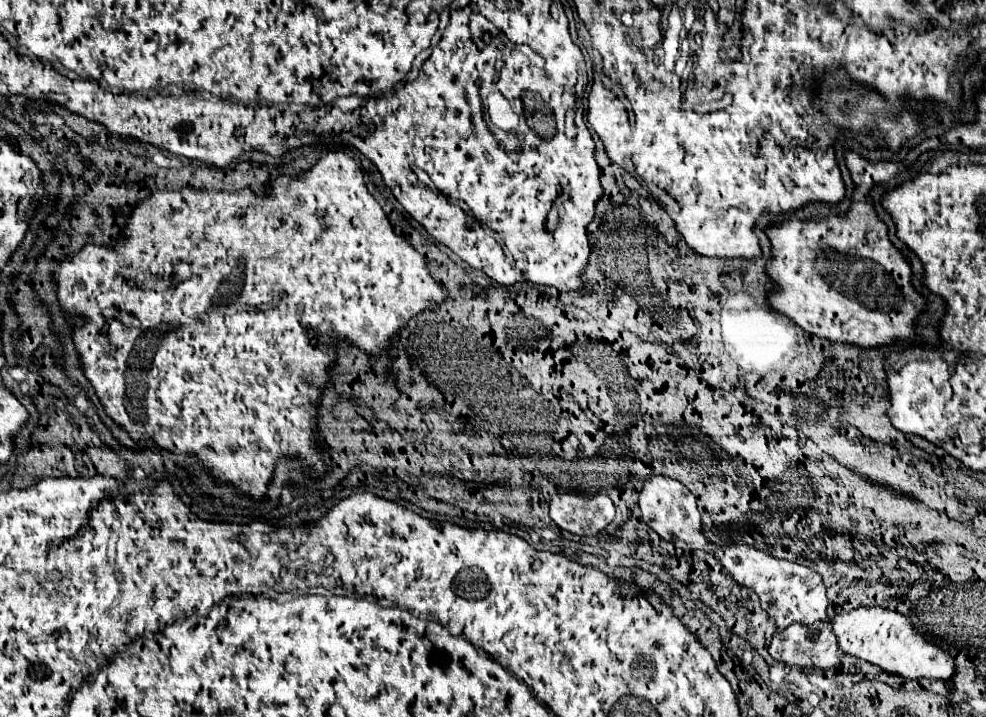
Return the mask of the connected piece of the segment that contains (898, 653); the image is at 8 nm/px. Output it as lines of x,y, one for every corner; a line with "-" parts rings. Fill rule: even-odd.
878,606
856,608
848,612
848,616
832,618
832,622
840,650
866,662
872,662
886,672
900,674
904,678
944,678
944,680
948,680
954,672
952,658
942,648
934,646
934,642
920,636
912,628
910,618
902,616
900,612
884,610

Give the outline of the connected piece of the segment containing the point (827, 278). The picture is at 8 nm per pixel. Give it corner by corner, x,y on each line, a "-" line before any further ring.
852,152
846,154
846,164
856,184
852,208
846,216
830,216
826,220
788,220
766,230
774,254
774,260
766,270
776,286
774,292
770,292
770,304
806,332
826,340
852,344
864,350
878,350
900,340
918,344
914,326
916,318
924,314
928,300
912,286
910,260
890,242
888,226
878,218
870,198
874,182
888,182
888,176
892,178
892,172
900,172
900,166
894,162
868,164

